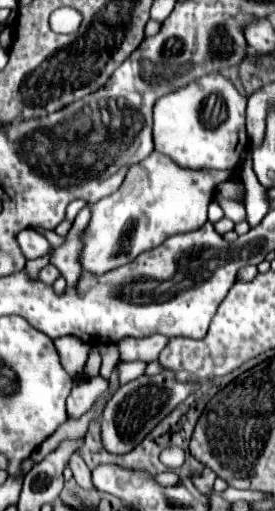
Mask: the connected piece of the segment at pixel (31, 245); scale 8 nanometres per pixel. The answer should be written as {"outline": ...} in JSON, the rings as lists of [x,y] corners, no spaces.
{"outline":[[[26,228],[26,230],[18,232],[16,240],[18,240],[18,246],[20,246],[22,254],[26,256],[26,260],[40,258],[40,256],[44,256],[44,254],[50,252],[48,240],[42,234],[38,234],[36,230],[32,230],[32,228]]]}

